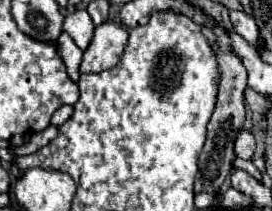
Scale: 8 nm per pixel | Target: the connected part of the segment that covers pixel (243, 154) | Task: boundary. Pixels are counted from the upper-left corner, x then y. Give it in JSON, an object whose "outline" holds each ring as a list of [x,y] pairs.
{"outline":[[[240,132],[236,138],[236,148],[234,148],[236,156],[250,160],[254,156],[254,146],[256,146],[256,142],[254,142],[252,132]]]}

